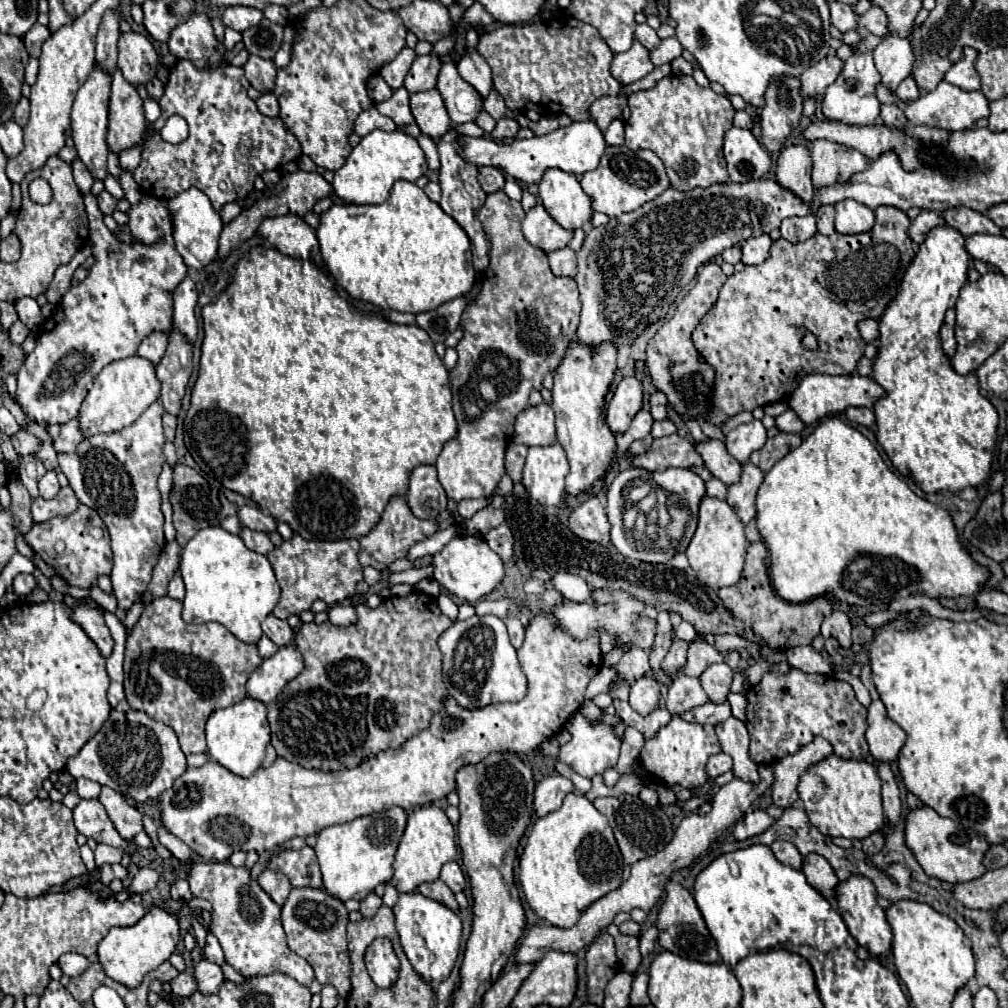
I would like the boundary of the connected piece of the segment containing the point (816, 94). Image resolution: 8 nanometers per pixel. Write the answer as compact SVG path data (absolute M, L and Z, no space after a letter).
M827 55L821 63L805 69L799 77L801 97L803 99L821 99L825 95L825 87L829 87L833 79L837 79L837 75L841 73L841 63L843 61L837 55Z

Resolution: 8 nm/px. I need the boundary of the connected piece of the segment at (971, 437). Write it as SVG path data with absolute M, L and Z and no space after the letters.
M939 225L929 231L927 239L921 243L919 253L905 271L901 291L897 299L885 309L879 321L881 345L875 357L873 379L887 391L887 397L875 403L877 417L877 441L885 449L893 467L901 475L911 475L925 493L951 491L957 493L965 487L979 487L991 473L995 441L997 441L997 411L987 397L981 395L977 375L957 375L949 359L941 351L939 329L945 319L945 311L955 307L959 289L967 281L967 269L971 255L965 249L965 237L949 227Z

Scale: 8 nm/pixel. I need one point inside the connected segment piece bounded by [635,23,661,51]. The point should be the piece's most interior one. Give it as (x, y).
(647, 36)

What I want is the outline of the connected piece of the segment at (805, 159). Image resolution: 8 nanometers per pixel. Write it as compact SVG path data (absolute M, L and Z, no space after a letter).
M789 145L777 159L777 181L789 191L797 191L801 199L813 199L815 187L811 183L811 155L805 145Z

